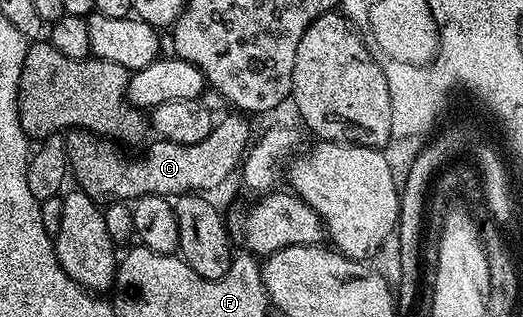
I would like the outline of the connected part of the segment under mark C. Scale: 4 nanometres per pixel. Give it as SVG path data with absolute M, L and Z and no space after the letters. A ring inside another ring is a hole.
M232 114L226 119L218 118L211 133L203 137L203 141L195 141L195 145L158 138L157 143L148 144L146 155L124 155L112 138L95 135L92 131L70 130L65 135L65 144L72 182L77 182L74 184L79 190L98 205L136 201L145 195L176 197L209 193L212 187L227 182L229 174L240 168L251 143L250 120L244 114Z

